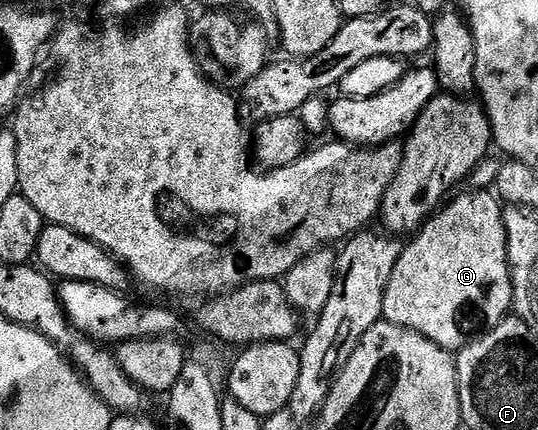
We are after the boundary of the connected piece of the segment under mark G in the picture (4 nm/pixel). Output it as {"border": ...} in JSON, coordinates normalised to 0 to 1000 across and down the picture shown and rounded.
{"border":[[[866,447],[848,467],[833,465],[751,567],[749,588],[738,602],[738,621],[730,621],[730,640],[723,649],[712,698],[710,744],[775,770],[822,812],[840,816],[862,812],[877,788],[903,774],[907,765],[922,765],[935,740],[952,726],[957,705],[950,614],[942,600],[937,479],[918,447]]]}

